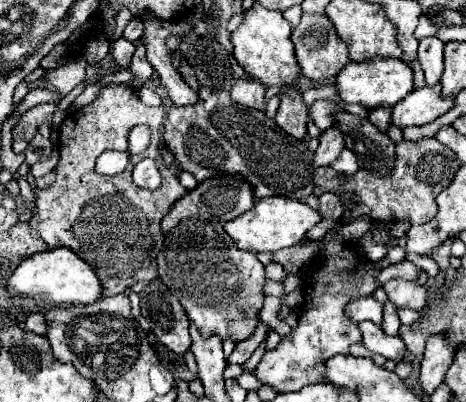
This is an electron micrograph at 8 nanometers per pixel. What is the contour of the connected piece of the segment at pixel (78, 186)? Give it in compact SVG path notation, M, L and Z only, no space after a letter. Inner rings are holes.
M112 82L100 90L94 102L88 106L82 106L80 110L72 112L66 116L66 120L60 126L60 142L58 142L58 152L60 152L60 162L56 168L56 182L48 190L38 190L38 230L42 240L50 246L66 246L72 252L76 252L84 262L88 262L94 272L98 274L104 296L116 296L122 294L126 288L130 288L136 282L152 282L156 274L156 256L162 248L164 236L160 232L160 220L164 214L170 210L170 206L186 194L186 188L178 182L178 178L168 172L164 158L160 156L160 146L164 144L162 140L162 126L166 118L166 108L150 108L140 102L138 92L126 84ZM138 124L148 124L152 128L152 144L146 148L146 152L130 156L130 164L138 164L142 158L154 158L158 162L158 170L162 174L162 184L156 190L146 190L134 184L132 180L132 168L126 168L118 176L100 176L96 174L96 158L106 152L106 150L128 150L128 132L138 126Z

